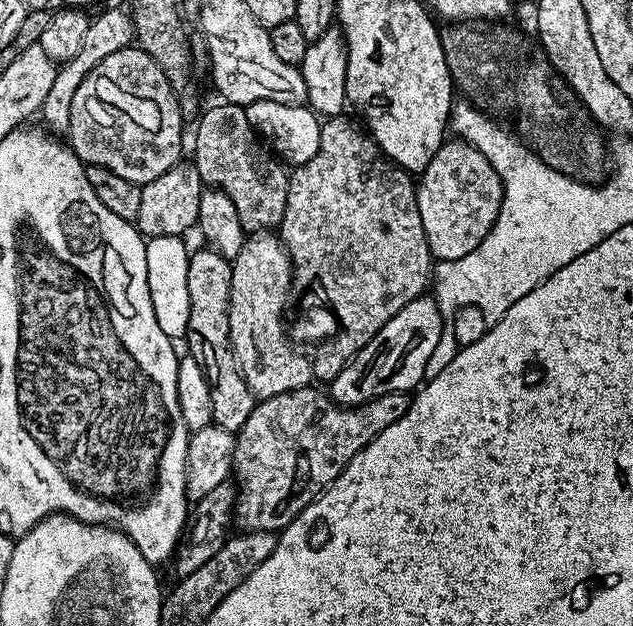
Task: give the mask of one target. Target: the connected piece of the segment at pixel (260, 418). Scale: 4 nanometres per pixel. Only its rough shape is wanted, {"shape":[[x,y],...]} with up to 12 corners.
{"shape":[[311,385],[236,433],[234,522],[281,533],[411,396]]}

